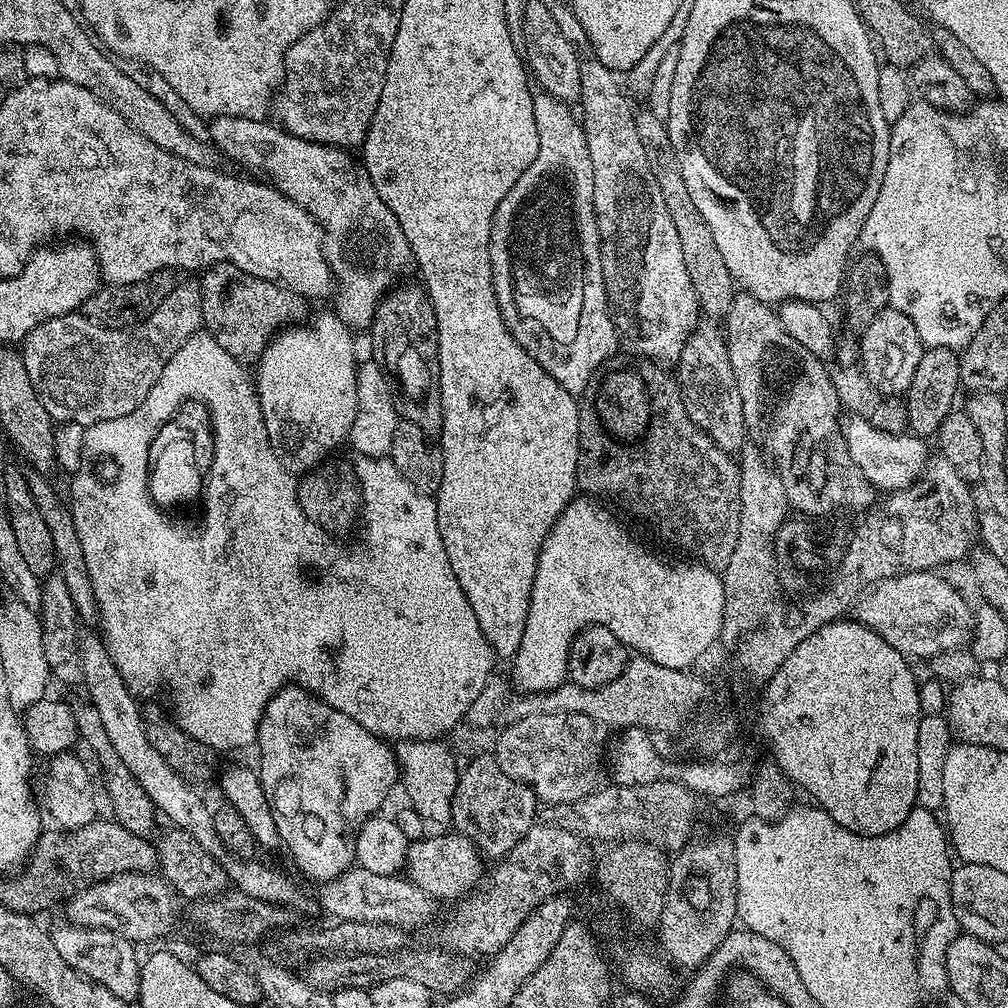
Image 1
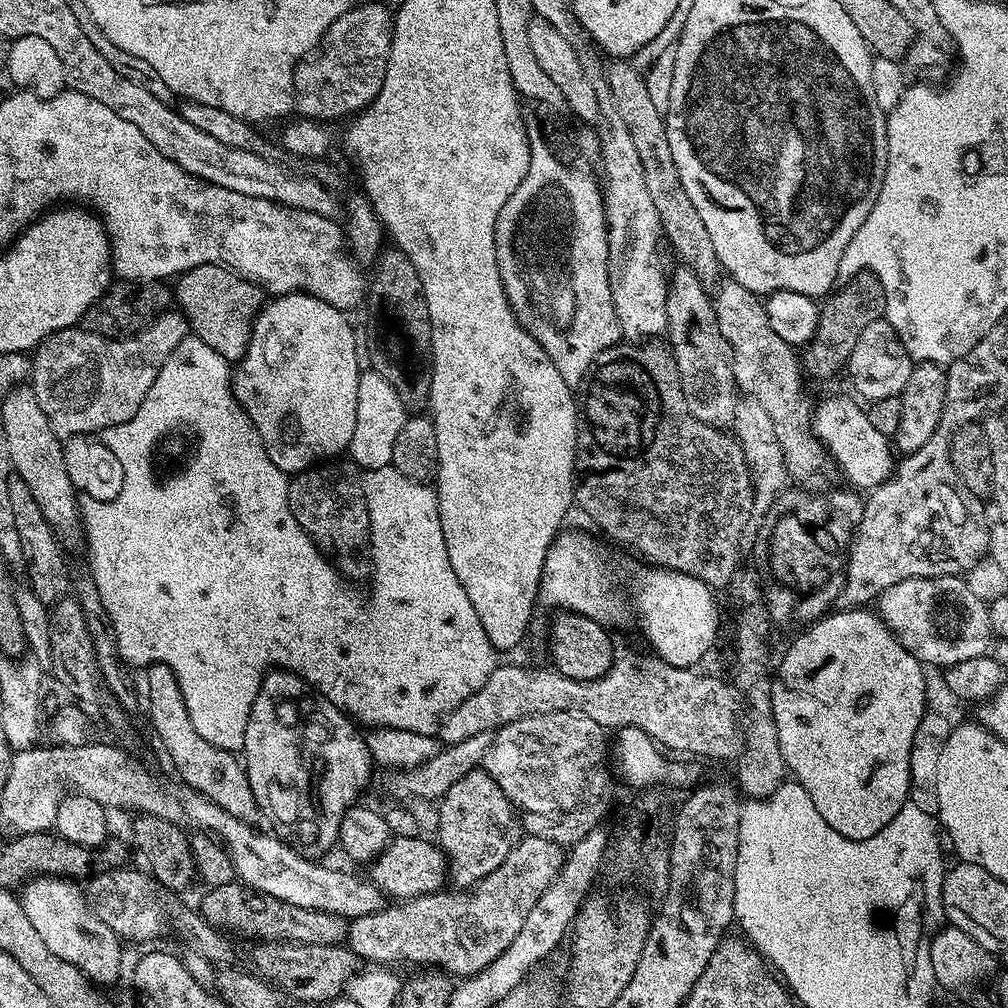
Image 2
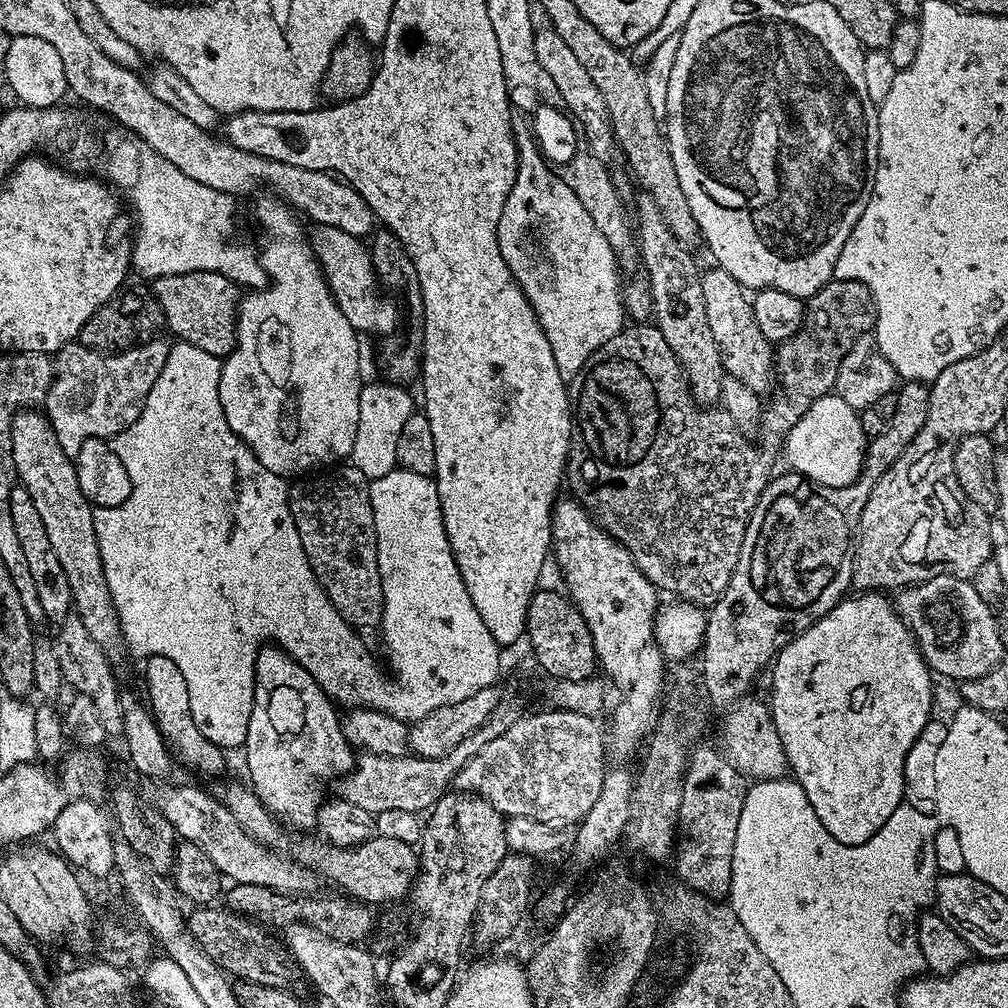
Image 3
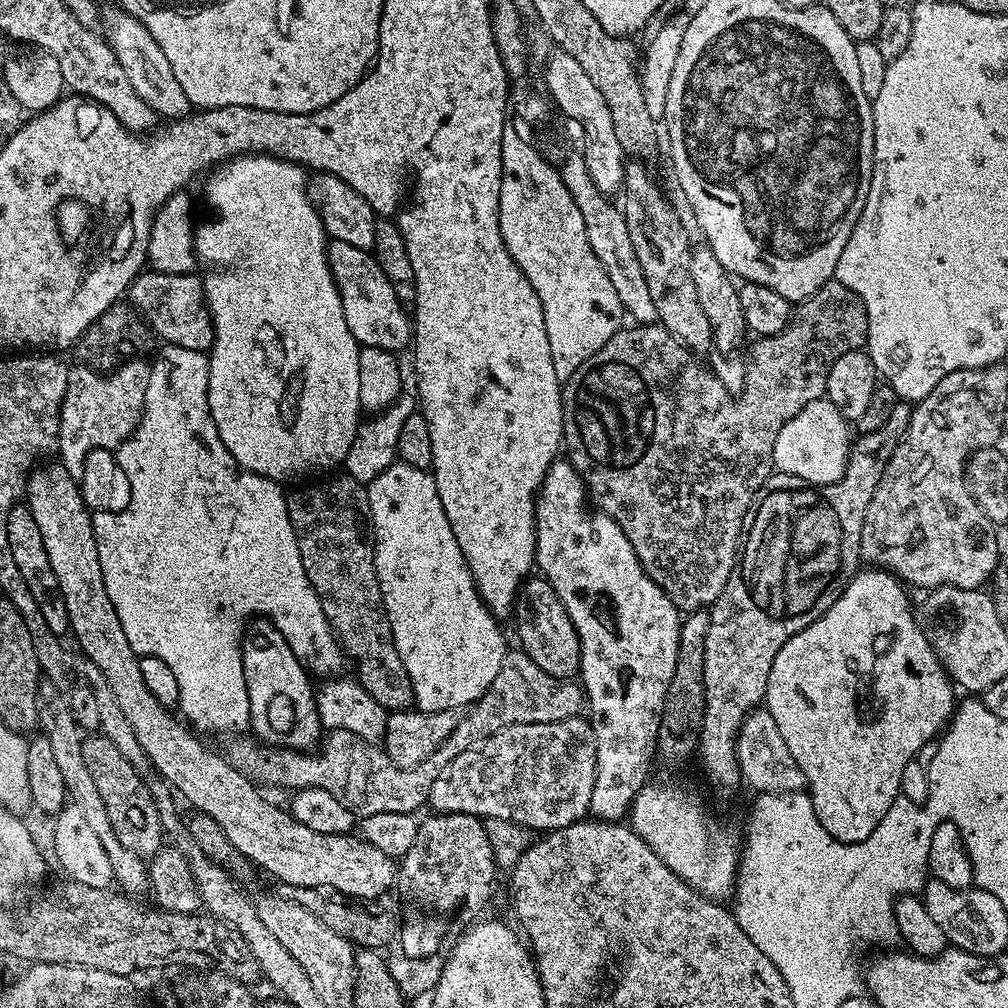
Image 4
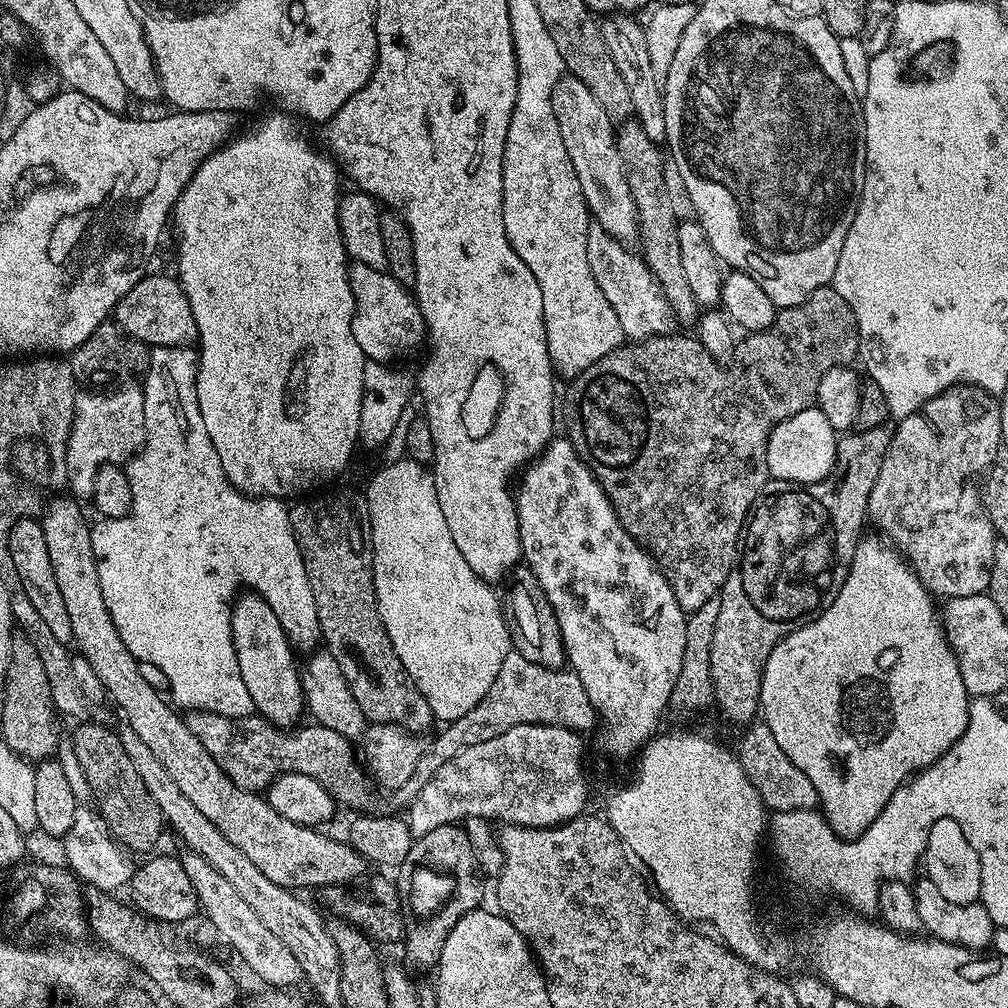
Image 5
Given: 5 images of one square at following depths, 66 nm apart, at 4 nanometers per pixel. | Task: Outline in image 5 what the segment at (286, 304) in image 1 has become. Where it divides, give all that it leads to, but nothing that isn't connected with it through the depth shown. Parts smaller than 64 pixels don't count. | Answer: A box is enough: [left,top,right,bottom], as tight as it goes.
[114,274,197,348]

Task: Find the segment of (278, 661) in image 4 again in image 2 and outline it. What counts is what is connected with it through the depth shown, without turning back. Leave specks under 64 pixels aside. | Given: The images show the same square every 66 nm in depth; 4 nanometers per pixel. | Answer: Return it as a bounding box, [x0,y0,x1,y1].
[242,670,374,858]

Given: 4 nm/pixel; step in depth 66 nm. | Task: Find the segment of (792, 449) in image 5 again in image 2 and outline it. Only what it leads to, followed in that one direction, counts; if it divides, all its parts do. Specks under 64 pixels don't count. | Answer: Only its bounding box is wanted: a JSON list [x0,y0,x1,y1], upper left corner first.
[812,395,894,490]

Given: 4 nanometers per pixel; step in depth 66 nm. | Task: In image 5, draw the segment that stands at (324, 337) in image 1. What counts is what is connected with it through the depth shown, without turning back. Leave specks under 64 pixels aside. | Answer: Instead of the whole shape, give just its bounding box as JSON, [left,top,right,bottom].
[170,110,366,498]

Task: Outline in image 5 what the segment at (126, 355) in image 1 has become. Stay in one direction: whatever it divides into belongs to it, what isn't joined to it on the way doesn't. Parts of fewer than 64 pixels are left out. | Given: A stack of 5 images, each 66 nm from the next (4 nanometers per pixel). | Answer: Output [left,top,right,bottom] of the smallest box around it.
[66,382,146,497]

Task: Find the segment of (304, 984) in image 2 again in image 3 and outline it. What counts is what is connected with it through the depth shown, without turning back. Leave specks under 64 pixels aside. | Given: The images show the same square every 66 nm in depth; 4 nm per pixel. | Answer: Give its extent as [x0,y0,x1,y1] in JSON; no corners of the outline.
[188,906,290,988]

